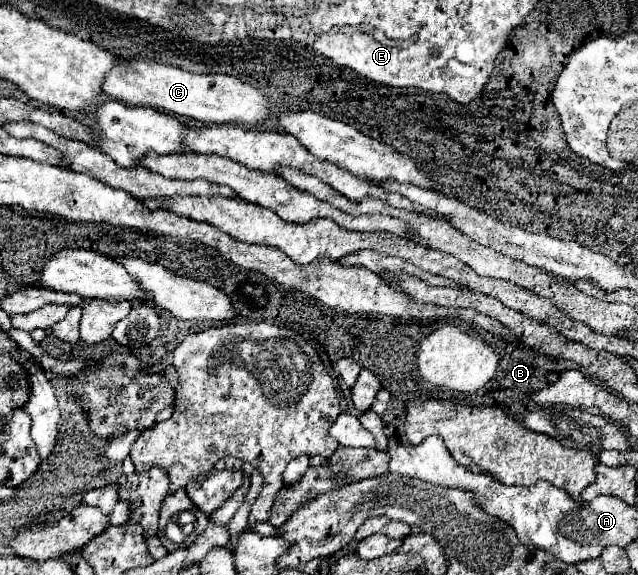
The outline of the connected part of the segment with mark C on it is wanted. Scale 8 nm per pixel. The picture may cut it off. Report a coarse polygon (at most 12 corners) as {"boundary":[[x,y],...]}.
{"boundary":[[128,62],[104,92],[204,124],[252,128],[270,100],[240,78]]}

